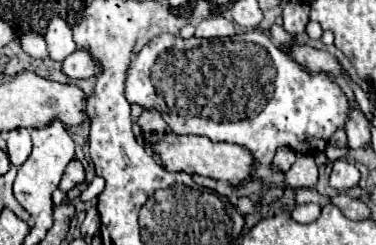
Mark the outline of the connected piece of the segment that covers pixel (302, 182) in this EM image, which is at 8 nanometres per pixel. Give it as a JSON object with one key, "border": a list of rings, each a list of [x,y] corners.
{"border":[[[296,153],[296,163],[286,173],[286,183],[294,189],[302,187],[314,187],[318,181],[318,167],[314,163],[314,157],[302,157],[302,153]]]}

